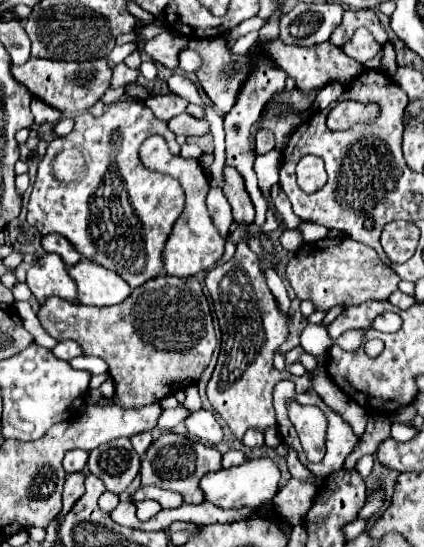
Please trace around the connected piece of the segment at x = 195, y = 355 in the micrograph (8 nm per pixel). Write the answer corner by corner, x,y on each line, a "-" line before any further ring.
162,274
146,282
142,288
132,290
132,294
122,304
108,308
70,304
68,300
58,300
54,296
52,300
46,300
46,304
40,306
38,320
54,338
76,340
84,348
86,356
100,356
102,360
106,360
112,380
116,384
116,394
112,402
120,402
124,408
140,408
152,402
160,402
164,398
164,386
172,392
188,388
206,370
216,348
210,306
200,282
194,276
178,278

